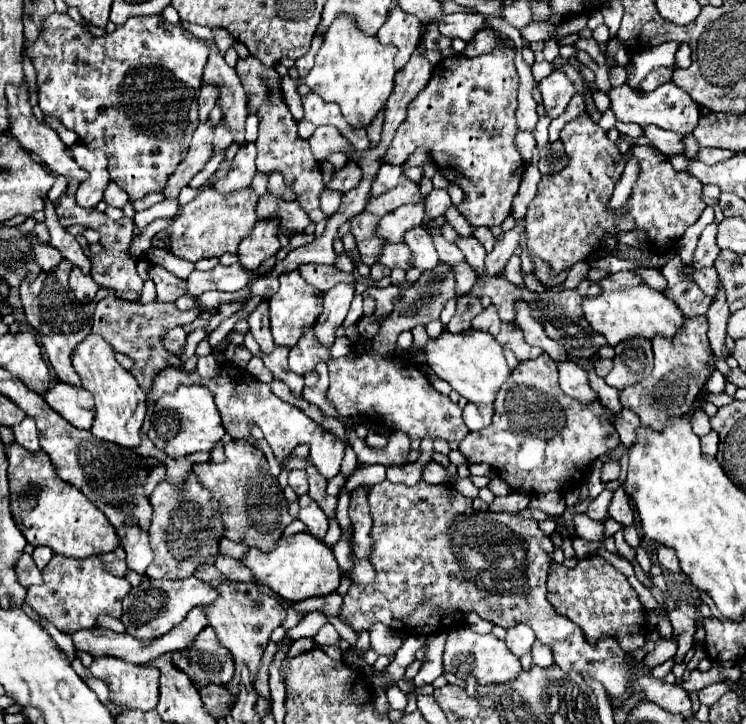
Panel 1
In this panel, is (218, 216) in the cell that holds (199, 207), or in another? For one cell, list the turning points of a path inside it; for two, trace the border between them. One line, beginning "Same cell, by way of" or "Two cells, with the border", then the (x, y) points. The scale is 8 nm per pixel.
Same cell, by way of (209, 211)

